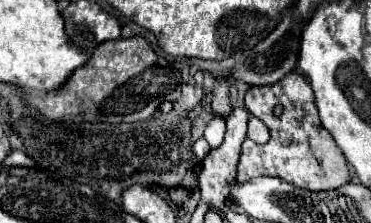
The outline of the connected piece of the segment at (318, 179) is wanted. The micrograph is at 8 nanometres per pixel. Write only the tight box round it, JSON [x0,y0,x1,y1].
[238,70,350,190]

